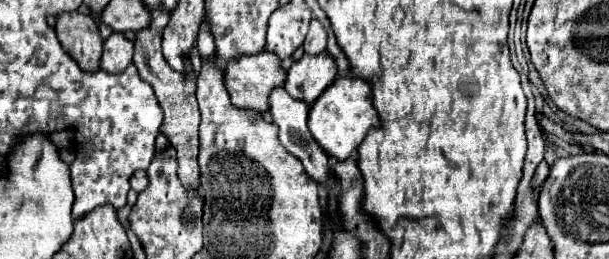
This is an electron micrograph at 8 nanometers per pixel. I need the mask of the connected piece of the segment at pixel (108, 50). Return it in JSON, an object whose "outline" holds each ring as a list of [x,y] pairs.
{"outline":[[[113,32],[103,46],[101,70],[109,74],[121,74],[133,62],[133,42],[129,42],[123,34]]]}

